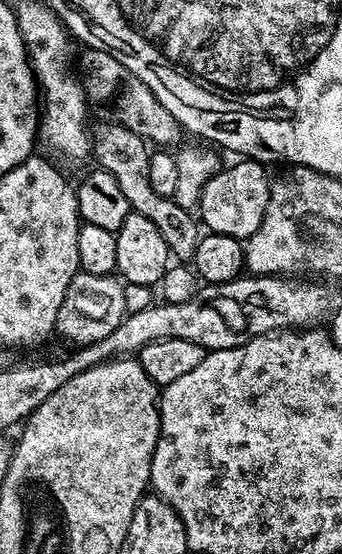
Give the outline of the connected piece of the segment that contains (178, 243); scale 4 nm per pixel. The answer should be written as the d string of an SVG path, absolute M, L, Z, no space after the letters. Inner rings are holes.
M123 123L115 124L104 125L100 130L98 128L95 130L92 138L94 161L96 157L95 164L110 175L114 175L114 179L118 179L118 188L121 189L122 195L126 195L129 210L133 213L146 215L146 219L150 219L150 223L154 223L154 227L158 227L162 239L166 239L169 254L177 262L191 262L202 236L202 229L197 218L193 214L192 218L179 205L179 200L163 197L158 195L158 191L154 191L154 187L150 183L149 142L134 131L130 131Z

